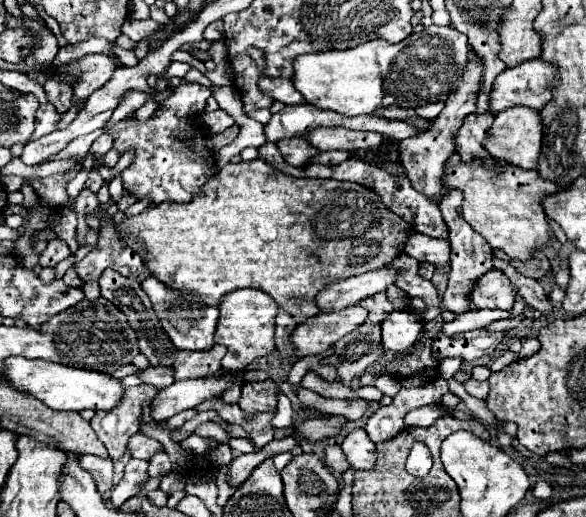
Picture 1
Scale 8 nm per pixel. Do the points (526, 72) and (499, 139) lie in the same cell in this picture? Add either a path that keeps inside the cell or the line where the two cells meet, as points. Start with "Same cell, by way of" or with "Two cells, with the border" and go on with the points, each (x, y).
Two cells, with the border (495, 113), (503, 112), (504, 110), (506, 110), (506, 108), (511, 108), (512, 106), (527, 106), (528, 108), (535, 108), (536, 110), (541, 111)

